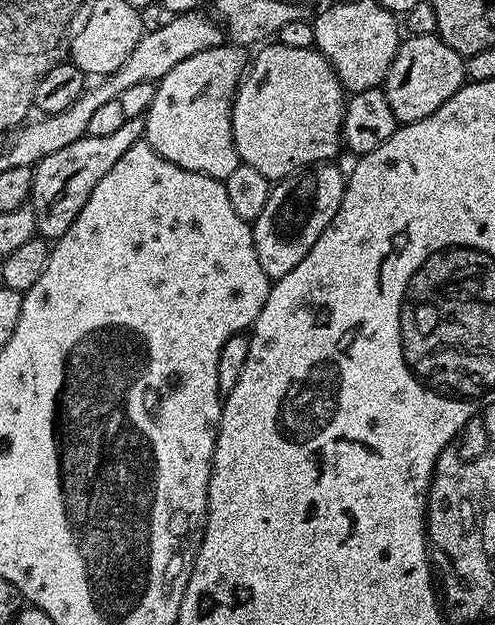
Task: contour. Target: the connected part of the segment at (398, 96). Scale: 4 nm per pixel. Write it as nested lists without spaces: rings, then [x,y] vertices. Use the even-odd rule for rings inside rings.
[[[413,34],[401,41],[398,52],[386,72],[382,89],[397,123],[417,122],[429,118],[454,92],[466,85],[466,62],[461,54],[454,52],[436,34],[418,36]]]

